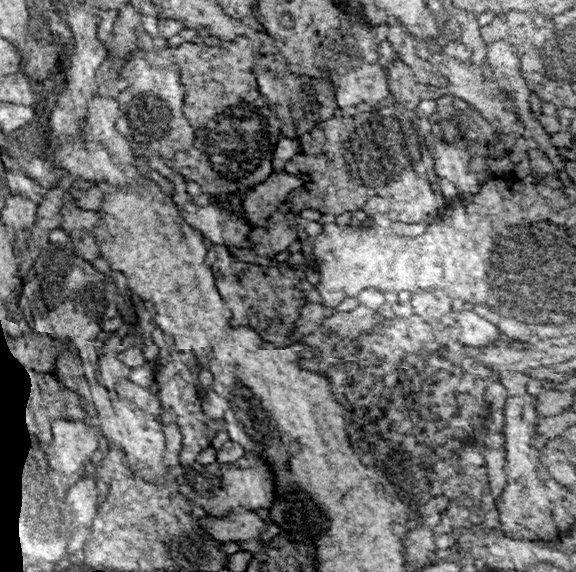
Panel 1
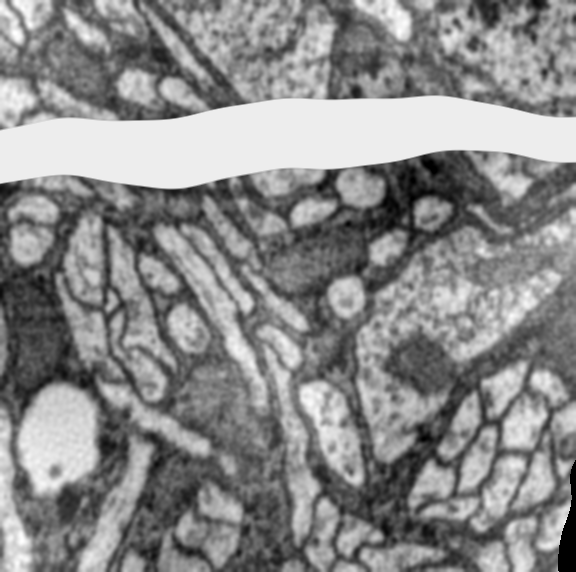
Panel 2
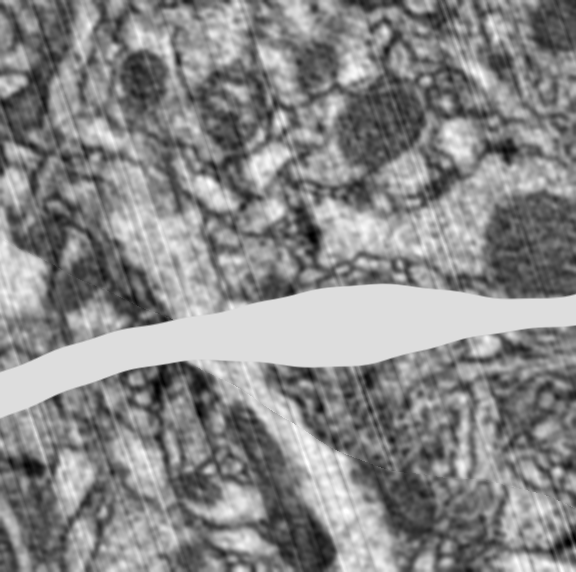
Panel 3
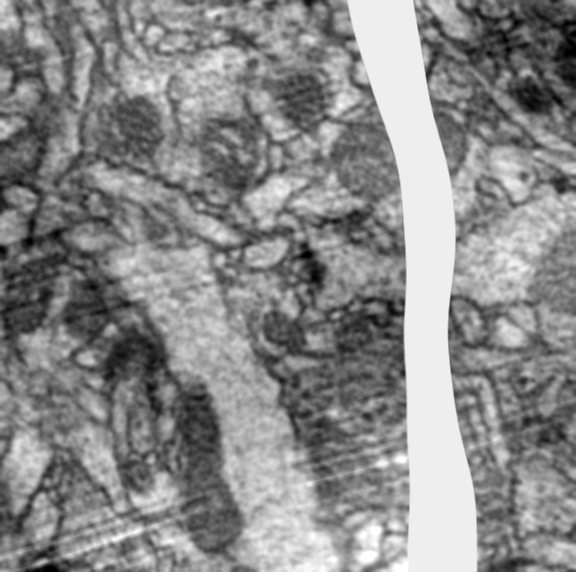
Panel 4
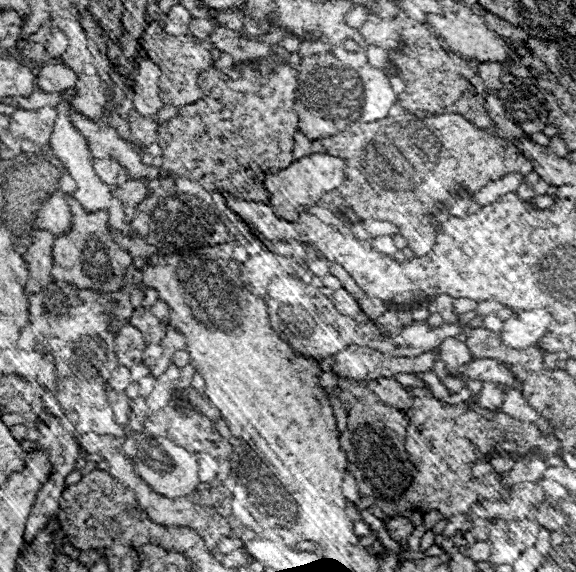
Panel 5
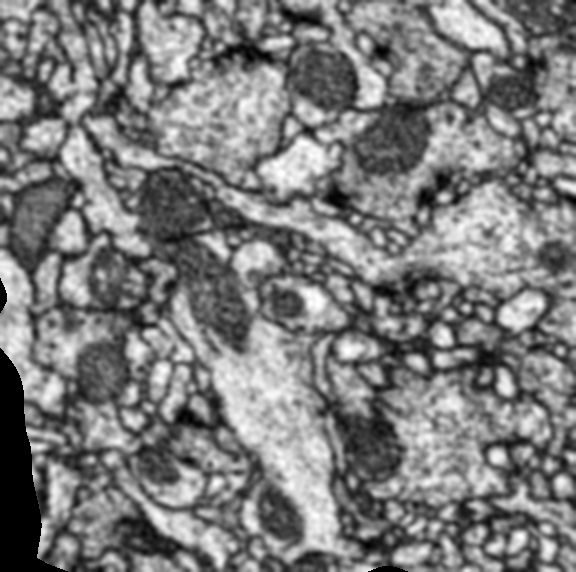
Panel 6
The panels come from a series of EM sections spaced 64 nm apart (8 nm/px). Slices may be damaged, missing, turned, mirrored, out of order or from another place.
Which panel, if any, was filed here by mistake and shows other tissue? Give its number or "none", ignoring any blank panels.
2

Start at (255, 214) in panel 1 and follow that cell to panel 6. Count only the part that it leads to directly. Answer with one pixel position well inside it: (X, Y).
(292, 173)

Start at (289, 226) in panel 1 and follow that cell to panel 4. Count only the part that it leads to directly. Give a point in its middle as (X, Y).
(266, 254)

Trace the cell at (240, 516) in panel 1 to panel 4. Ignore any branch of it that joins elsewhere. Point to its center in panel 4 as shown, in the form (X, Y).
(159, 534)

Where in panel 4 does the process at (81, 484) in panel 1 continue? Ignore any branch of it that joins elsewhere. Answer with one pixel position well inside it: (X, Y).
(41, 524)

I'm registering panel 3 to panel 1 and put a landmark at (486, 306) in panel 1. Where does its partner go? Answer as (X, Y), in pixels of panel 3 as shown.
(484, 282)

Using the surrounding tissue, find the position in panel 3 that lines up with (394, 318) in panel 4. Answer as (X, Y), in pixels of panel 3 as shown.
(398, 276)

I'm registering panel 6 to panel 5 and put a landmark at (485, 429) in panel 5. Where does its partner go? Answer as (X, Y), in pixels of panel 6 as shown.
(476, 415)

